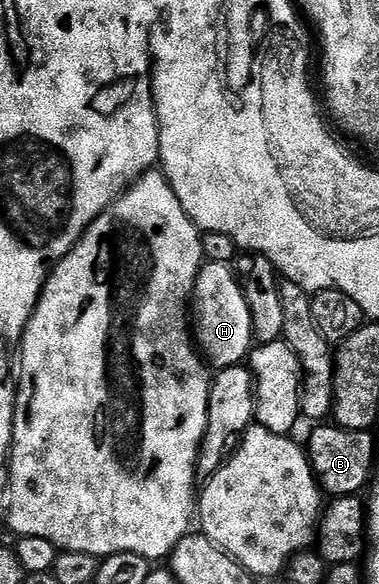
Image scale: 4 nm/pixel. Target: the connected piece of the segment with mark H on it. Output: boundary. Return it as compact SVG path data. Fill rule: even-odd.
M205 261L192 289L190 310L194 315L195 341L213 367L238 366L249 357L254 346L252 317L236 271L229 263Z

